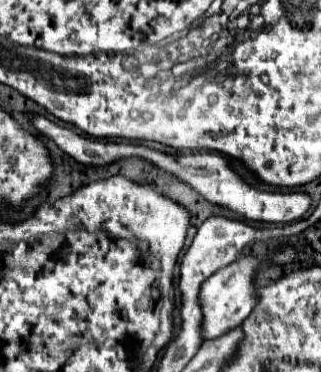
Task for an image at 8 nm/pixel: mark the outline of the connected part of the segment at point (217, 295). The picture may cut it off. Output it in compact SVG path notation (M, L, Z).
M247 256L247 258L241 258L233 264L229 264L227 268L215 272L211 278L207 278L203 284L201 284L201 290L199 290L199 304L201 304L201 310L203 310L203 322L201 322L201 340L207 342L207 340L215 340L227 332L231 332L233 328L241 326L243 320L251 314L253 310L253 304L257 302L253 296L255 292L255 286L253 286L253 276L255 272L259 270L259 262L253 258L253 256Z

